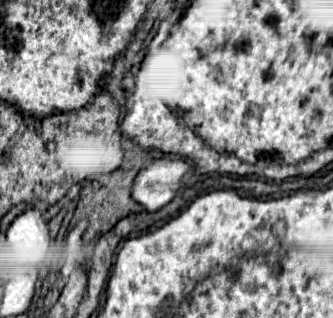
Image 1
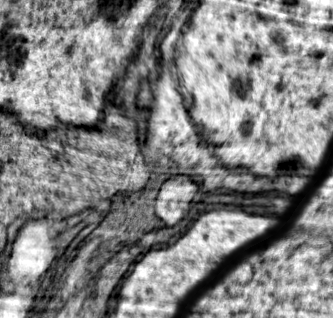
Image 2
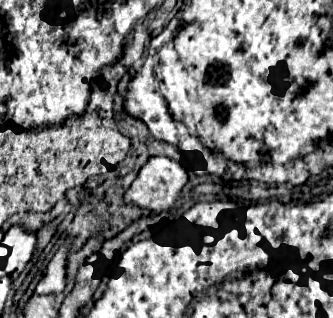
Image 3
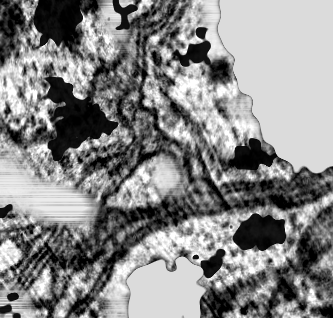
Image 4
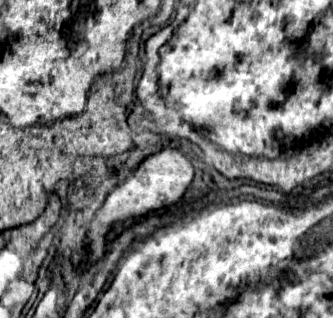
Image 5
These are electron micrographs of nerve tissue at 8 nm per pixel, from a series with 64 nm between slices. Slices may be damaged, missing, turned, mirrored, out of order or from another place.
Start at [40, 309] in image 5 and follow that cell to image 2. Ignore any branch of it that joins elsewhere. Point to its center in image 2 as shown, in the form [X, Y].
[76, 279]

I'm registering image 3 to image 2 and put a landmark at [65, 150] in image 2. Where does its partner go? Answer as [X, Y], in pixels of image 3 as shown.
[53, 143]

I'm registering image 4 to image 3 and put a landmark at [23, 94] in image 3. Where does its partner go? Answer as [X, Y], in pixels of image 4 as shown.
[26, 96]

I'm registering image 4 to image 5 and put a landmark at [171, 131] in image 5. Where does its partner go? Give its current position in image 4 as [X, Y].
[175, 130]

